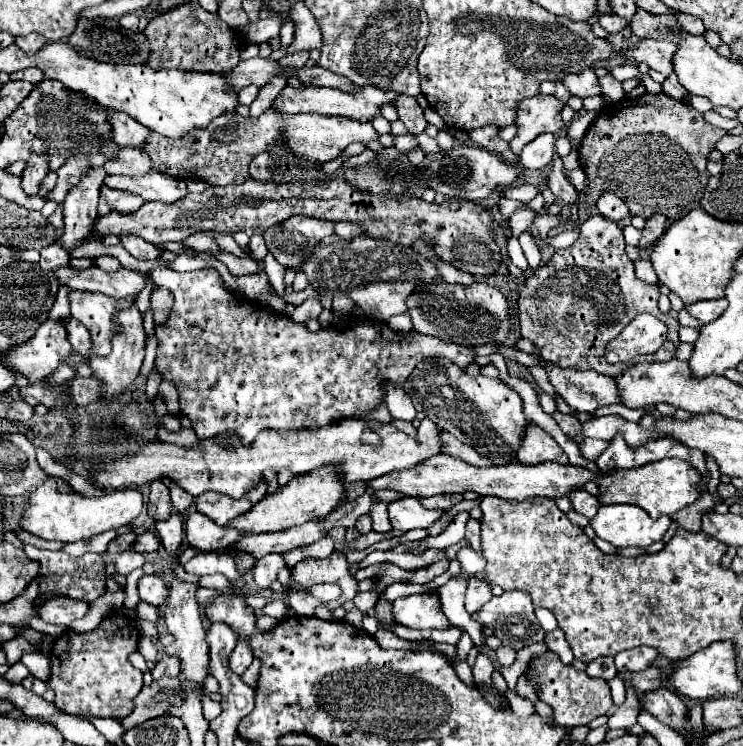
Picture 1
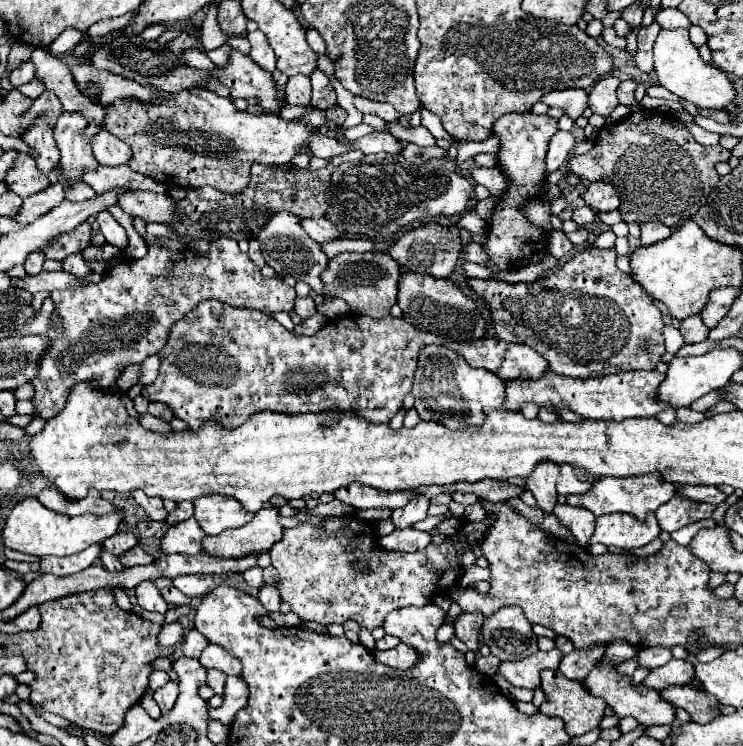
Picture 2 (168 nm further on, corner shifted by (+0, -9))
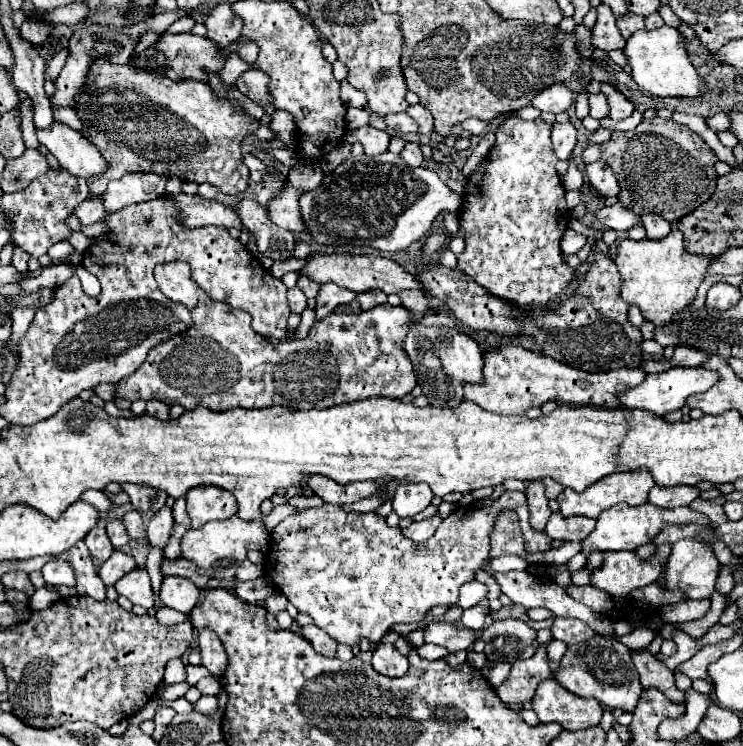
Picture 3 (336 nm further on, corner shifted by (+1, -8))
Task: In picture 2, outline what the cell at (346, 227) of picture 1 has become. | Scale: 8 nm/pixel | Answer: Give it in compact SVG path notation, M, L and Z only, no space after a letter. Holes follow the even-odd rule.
M303 219L303 229L317 243L329 243L335 239L343 239L341 231L337 231L337 227L333 227L333 223L329 223L327 219Z

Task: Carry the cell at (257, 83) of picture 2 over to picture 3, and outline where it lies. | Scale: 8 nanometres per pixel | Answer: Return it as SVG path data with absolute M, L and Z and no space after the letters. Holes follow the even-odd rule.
M162 32L158 42L152 46L158 52L166 54L164 74L172 80L194 78L206 82L208 76L204 70L218 74L224 66L224 60L216 56L218 46L212 44L208 38L200 38L194 34Z

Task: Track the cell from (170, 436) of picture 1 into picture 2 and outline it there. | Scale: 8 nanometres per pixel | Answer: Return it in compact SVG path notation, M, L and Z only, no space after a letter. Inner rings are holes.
M141 415L139 417L139 423L145 427L145 429L149 429L149 431L153 431L153 433L161 433L161 435L169 435L169 433L173 433L175 429L169 425L169 423L165 423L163 419L157 419L157 417L153 417L153 415Z

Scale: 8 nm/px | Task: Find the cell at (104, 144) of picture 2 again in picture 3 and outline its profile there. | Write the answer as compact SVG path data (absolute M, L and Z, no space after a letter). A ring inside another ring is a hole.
M54 108L52 112L54 112L54 118L56 118L58 122L64 122L64 124L68 124L70 128L82 132L82 122L80 122L80 118L76 116L76 112L74 112L72 108Z

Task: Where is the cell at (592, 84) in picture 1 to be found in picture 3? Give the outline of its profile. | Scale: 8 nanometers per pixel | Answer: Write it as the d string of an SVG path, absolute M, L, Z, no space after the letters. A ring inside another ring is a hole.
M564 84L548 86L548 90L542 90L532 100L532 106L538 108L540 112L554 112L554 114L566 112L572 104L574 104L574 92Z

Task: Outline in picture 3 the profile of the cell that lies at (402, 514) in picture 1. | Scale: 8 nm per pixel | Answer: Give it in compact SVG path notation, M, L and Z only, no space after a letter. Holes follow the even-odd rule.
M400 482L398 484L398 490L394 494L394 500L392 500L392 506L394 506L394 512L404 518L404 516L416 516L418 512L422 512L430 500L432 500L432 490L428 484L424 482Z

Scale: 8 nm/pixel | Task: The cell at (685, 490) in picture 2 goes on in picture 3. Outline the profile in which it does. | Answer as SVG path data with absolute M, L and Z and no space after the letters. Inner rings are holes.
M652 486L648 492L648 502L660 508L676 508L676 506L688 506L694 498L698 498L698 490L694 486L676 486L676 488L662 488Z

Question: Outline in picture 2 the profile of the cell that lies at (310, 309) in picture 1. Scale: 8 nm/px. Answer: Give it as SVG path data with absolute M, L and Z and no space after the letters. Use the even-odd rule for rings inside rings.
M303 297L303 299L295 299L295 313L303 319L309 319L317 313L317 307L315 307L315 301L311 297Z

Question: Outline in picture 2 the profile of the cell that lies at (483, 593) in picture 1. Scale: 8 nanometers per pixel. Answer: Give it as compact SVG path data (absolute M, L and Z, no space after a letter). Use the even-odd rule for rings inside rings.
M475 611L475 613L461 613L461 617L455 621L455 635L471 651L475 651L479 647L481 625L483 625L483 615L479 611Z

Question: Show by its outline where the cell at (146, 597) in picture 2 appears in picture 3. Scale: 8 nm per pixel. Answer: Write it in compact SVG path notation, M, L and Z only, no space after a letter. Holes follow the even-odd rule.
M136 568L132 572L128 572L126 576L122 576L116 584L114 584L116 592L120 596L126 596L132 604L138 604L142 608L152 608L154 606L154 592L150 588L150 578L148 572L144 568Z

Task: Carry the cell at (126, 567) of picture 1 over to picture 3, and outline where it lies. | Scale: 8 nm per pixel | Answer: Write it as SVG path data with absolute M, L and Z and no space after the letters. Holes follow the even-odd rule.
M100 518L100 522L96 522L96 526L90 530L88 538L84 538L84 542L86 542L86 546L88 546L88 550L96 562L106 562L110 558L110 554L114 552L112 544L106 536L104 526L106 526L106 520Z

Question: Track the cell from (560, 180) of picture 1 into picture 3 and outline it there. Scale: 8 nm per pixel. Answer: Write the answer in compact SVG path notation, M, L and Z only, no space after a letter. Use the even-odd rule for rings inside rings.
M618 200L616 204L612 204L612 206L602 208L602 210L596 214L596 218L598 218L606 228L612 228L612 230L616 230L616 232L626 232L630 230L632 226L640 224L640 216L634 214L634 212L632 212L628 206L624 206L620 200Z

